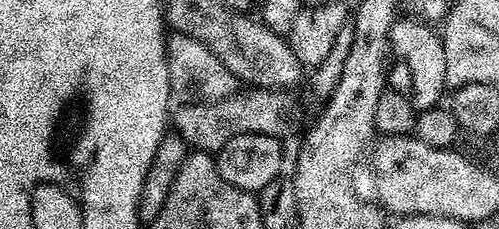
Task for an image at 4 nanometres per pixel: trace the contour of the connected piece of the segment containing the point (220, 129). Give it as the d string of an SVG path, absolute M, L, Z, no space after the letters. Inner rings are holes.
M245 88L222 102L187 102L172 111L171 126L197 152L219 151L240 134L266 134L281 140L297 122L297 102L291 95L284 90Z

